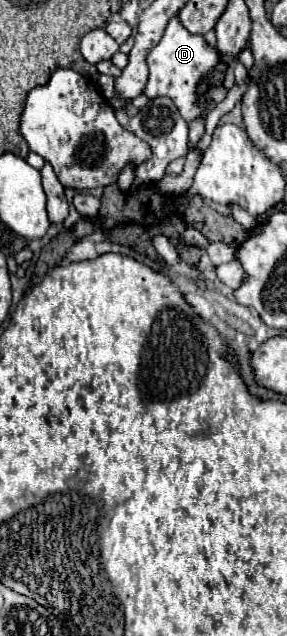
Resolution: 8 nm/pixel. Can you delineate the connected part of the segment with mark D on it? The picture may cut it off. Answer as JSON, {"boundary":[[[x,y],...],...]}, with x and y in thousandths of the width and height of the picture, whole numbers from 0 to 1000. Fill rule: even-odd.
{"boundary":[[[620,25],[592,28],[585,44],[564,57],[564,63],[523,79],[516,85],[516,107],[523,107],[523,123],[509,129],[516,135],[516,154],[551,154],[551,151],[585,151],[627,173],[634,186],[648,192],[711,182],[725,173],[739,173],[767,157],[780,157],[787,151],[787,138],[780,135],[753,135],[739,138],[739,145],[725,145],[732,164],[690,164],[690,151],[683,151],[683,132],[690,126],[725,116],[725,110],[739,110],[760,101],[760,82],[753,75],[739,75],[711,57],[690,53],[662,53],[634,35],[620,31]]]}

